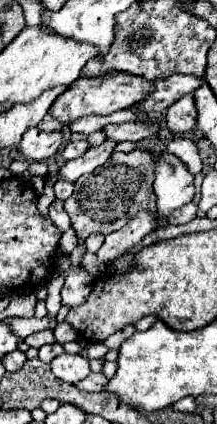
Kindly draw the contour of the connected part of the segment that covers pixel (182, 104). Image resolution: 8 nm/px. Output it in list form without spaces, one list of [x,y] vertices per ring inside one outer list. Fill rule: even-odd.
[[[177,101],[167,109],[165,115],[165,125],[171,133],[185,133],[195,127],[195,105],[193,101]]]

